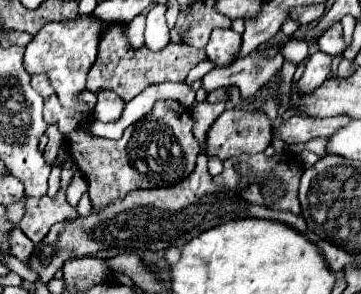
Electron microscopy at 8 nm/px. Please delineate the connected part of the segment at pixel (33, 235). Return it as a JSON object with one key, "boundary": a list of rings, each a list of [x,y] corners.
{"boundary":[[[63,168],[61,188],[55,198],[41,196],[41,198],[27,200],[27,214],[23,216],[23,222],[19,224],[19,228],[25,232],[25,236],[31,242],[35,242],[35,244],[41,242],[45,238],[45,234],[49,232],[49,228],[57,222],[79,218],[79,212],[73,206],[69,206],[69,202],[65,200],[65,190],[71,182],[71,176],[73,176],[73,172]]]}

